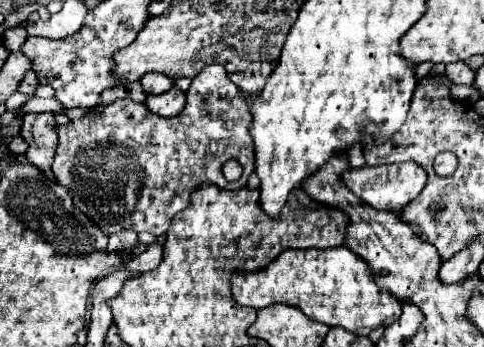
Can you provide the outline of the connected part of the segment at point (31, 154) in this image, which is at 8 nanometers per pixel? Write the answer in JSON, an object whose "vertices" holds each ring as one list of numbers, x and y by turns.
{"vertices":[[27,113,21,125,21,137,29,145,25,157,51,177,51,159,57,143,55,123,53,113]]}

